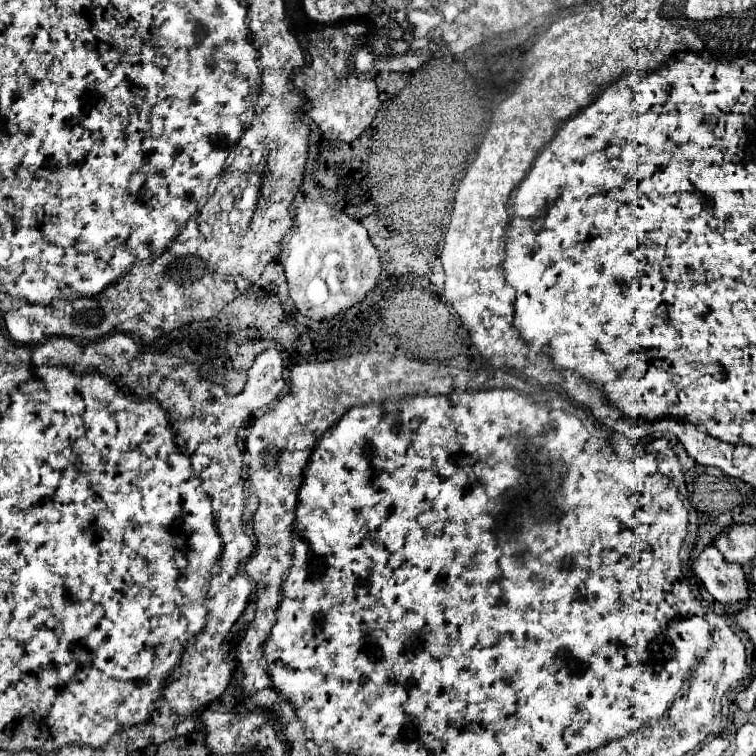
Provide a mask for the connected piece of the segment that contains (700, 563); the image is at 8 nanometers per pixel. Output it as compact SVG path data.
M709 543L693 563L695 573L701 577L705 589L721 603L737 603L749 597L749 587L739 563L729 563Z

